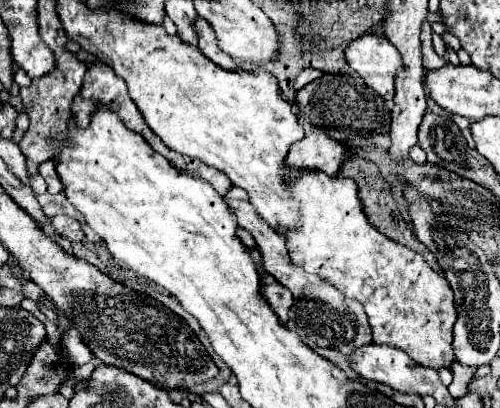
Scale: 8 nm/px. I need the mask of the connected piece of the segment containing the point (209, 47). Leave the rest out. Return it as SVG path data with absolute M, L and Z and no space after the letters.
M199 16L197 22L195 22L195 28L197 28L197 32L199 32L199 50L201 50L209 60L213 60L215 64L219 64L221 68L225 68L225 70L229 70L229 72L235 72L235 70L237 70L237 64L233 62L231 56L227 56L227 54L219 48L219 42L217 42L217 36L215 36L215 32L213 32L213 26Z

